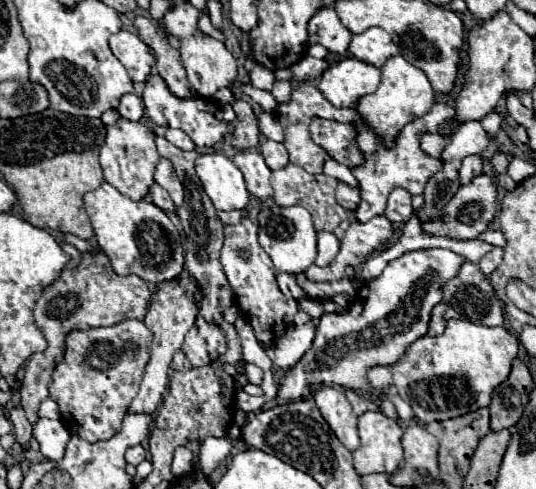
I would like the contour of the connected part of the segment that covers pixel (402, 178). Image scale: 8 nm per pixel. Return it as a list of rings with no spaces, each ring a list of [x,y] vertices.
[[[435,103],[425,117],[415,119],[413,123],[405,125],[405,129],[395,139],[395,147],[393,149],[385,149],[381,145],[381,139],[377,135],[373,135],[365,125],[357,127],[357,143],[359,143],[359,147],[363,151],[363,157],[365,157],[365,165],[353,169],[353,175],[359,181],[359,189],[361,189],[361,203],[359,203],[357,211],[353,213],[353,217],[357,221],[365,223],[371,217],[383,215],[387,197],[389,197],[389,193],[395,187],[403,187],[411,195],[423,195],[427,179],[433,177],[437,171],[441,171],[443,163],[441,163],[441,159],[431,157],[431,155],[427,155],[421,149],[421,135],[425,135],[425,133],[439,133],[439,135],[449,137],[451,133],[455,133],[455,129],[451,131],[451,129],[445,129],[443,125],[447,121],[451,121],[453,117],[455,117],[455,109],[453,107],[449,107],[445,103]]]

